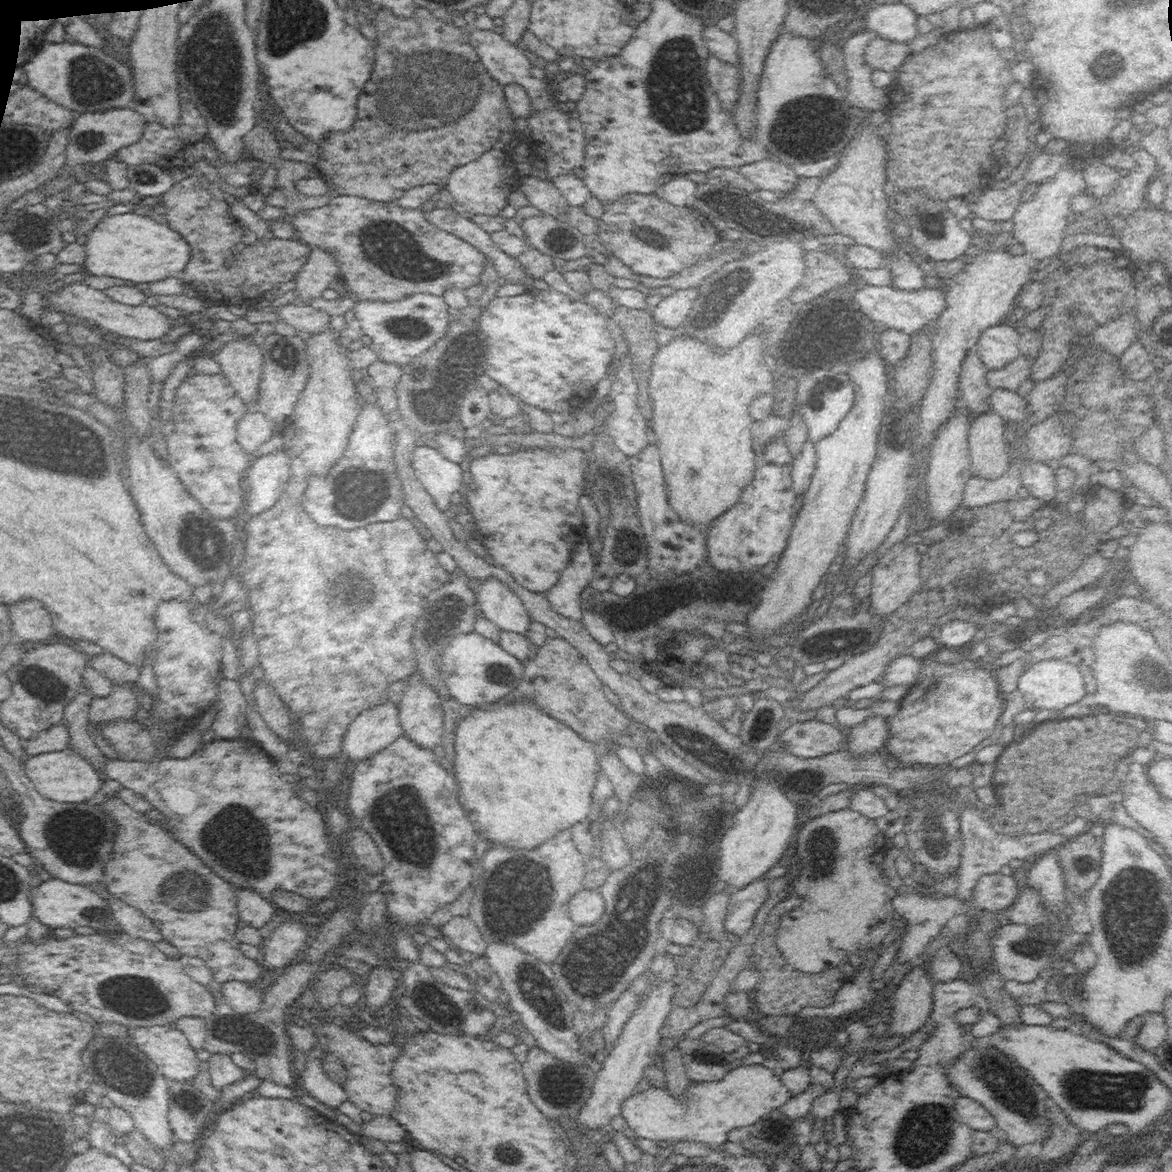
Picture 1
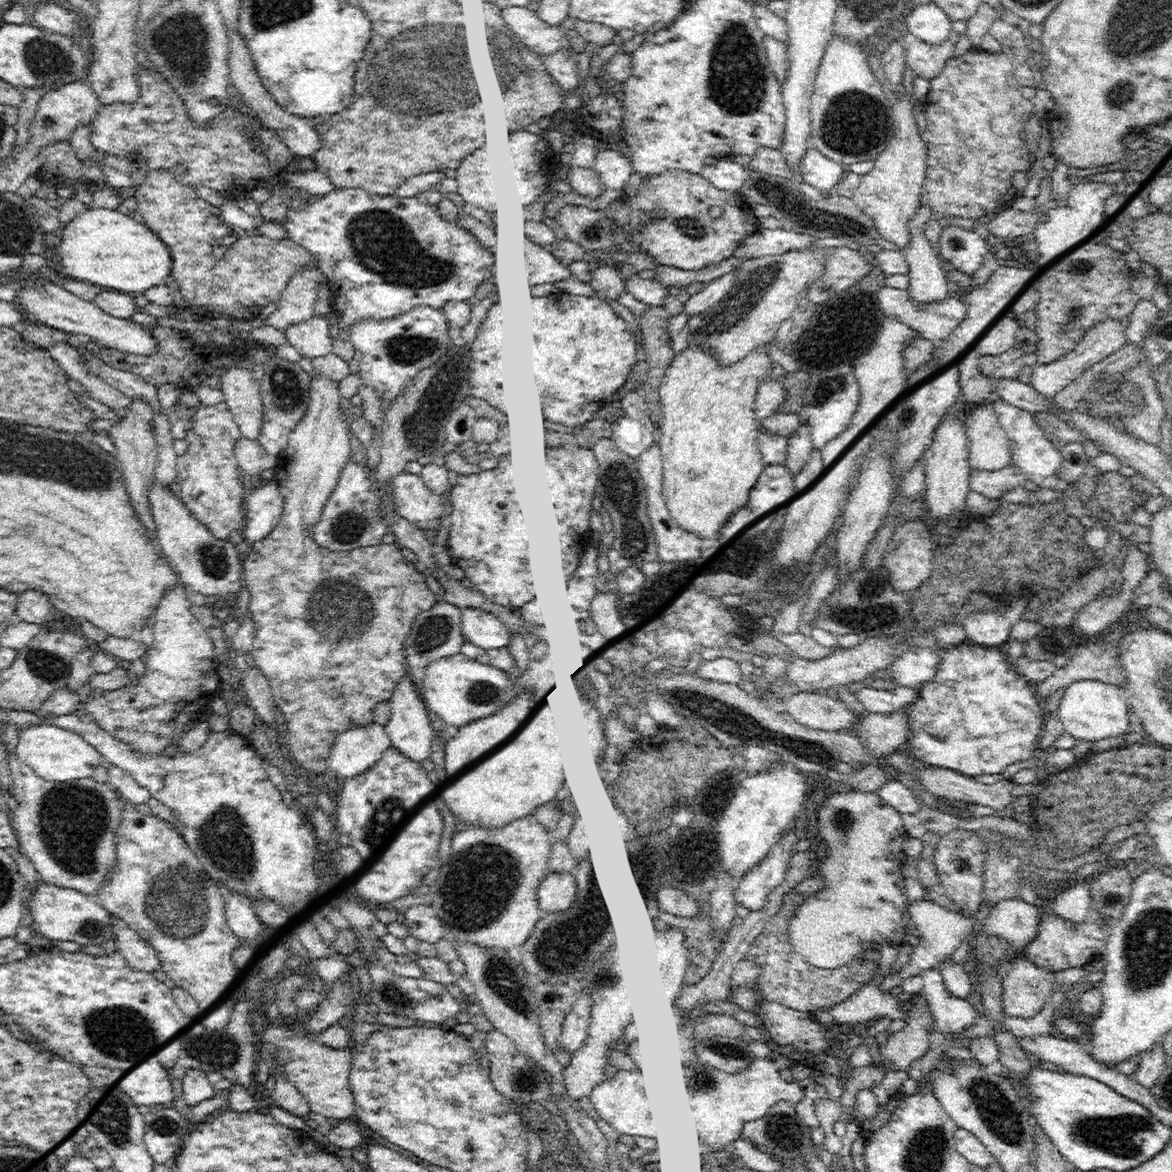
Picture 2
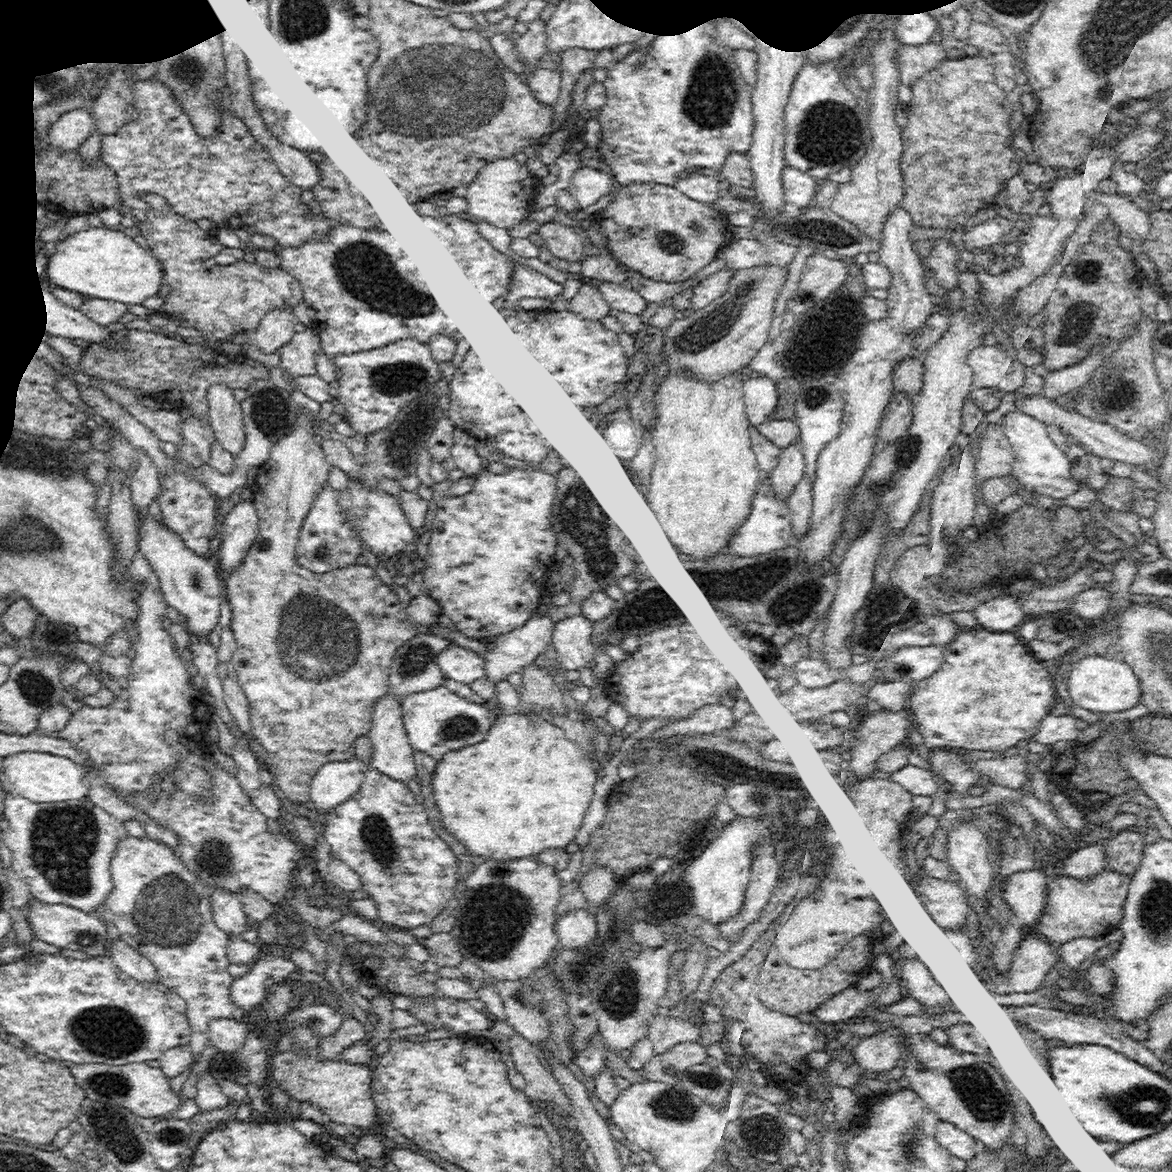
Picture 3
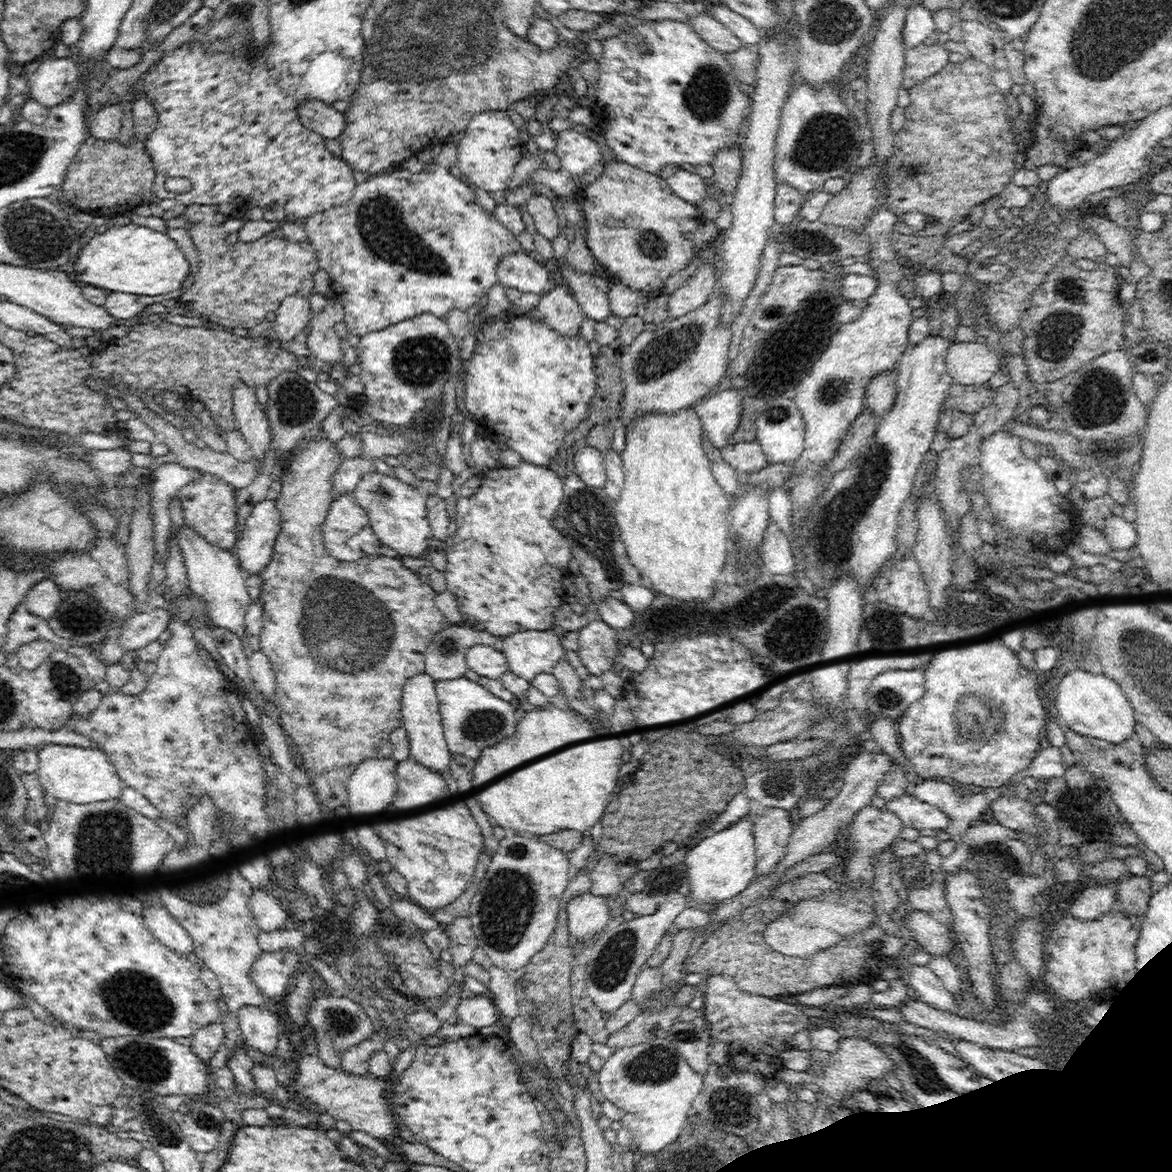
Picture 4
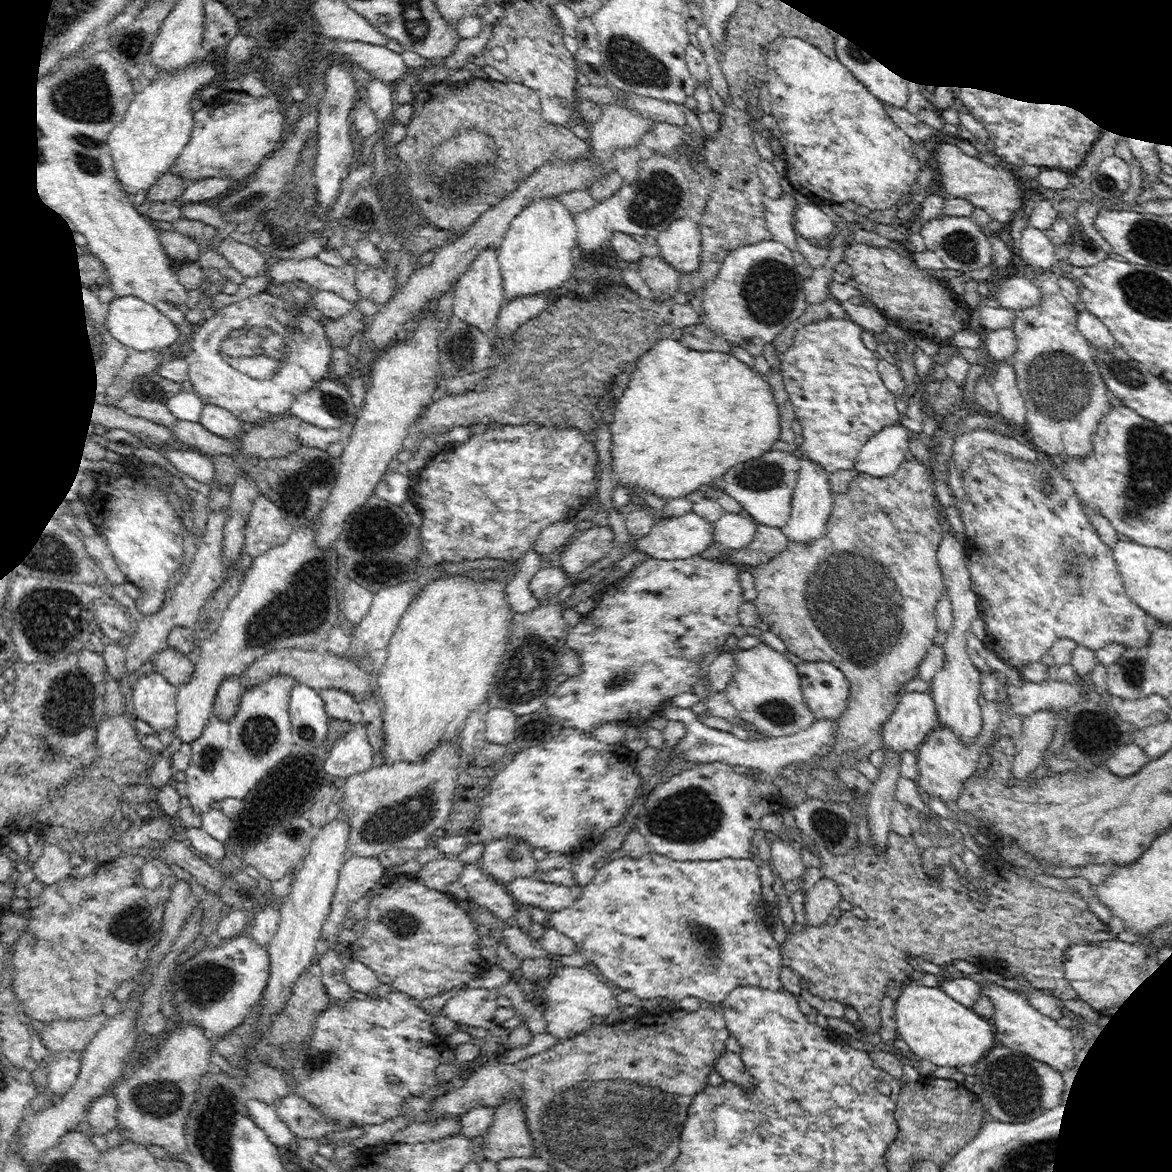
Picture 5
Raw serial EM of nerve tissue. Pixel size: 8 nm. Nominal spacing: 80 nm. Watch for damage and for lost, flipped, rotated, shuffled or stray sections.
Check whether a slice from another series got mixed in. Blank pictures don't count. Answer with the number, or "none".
none

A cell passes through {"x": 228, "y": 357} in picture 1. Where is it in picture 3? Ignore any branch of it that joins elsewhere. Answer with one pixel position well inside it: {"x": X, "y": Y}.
{"x": 226, "y": 415}

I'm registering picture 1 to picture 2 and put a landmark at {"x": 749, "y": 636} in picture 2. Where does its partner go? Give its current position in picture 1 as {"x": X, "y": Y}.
{"x": 747, "y": 674}

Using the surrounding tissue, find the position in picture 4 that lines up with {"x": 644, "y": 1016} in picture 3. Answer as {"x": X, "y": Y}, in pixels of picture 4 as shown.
{"x": 633, "y": 981}

